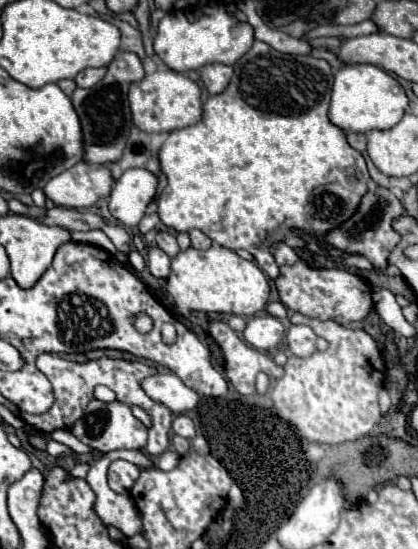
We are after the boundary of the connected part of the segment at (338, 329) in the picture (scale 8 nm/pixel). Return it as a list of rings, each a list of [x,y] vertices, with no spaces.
[[[292,314],[292,324],[308,324],[316,336],[322,336],[328,340],[328,348],[324,352],[314,352],[308,358],[288,358],[288,364],[284,366],[284,376],[270,386],[270,396],[274,400],[278,416],[296,428],[296,432],[318,444],[342,444],[360,440],[364,436],[372,436],[374,428],[380,422],[380,408],[378,408],[378,390],[382,386],[382,372],[374,368],[372,360],[382,360],[378,342],[362,328],[346,328],[338,324],[336,320],[316,320],[308,318],[304,314]]]

